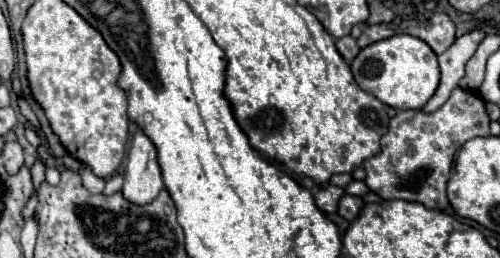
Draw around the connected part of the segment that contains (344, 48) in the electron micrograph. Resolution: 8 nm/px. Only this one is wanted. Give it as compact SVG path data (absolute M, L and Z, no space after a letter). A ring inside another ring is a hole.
M343 36L343 38L337 40L337 50L339 50L339 54L341 54L347 62L351 62L351 60L359 54L361 48L357 46L355 38L351 38L351 36Z

